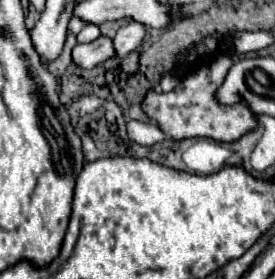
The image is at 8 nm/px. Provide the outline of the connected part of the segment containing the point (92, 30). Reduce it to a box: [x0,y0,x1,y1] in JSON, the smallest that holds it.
[78,24,100,42]

